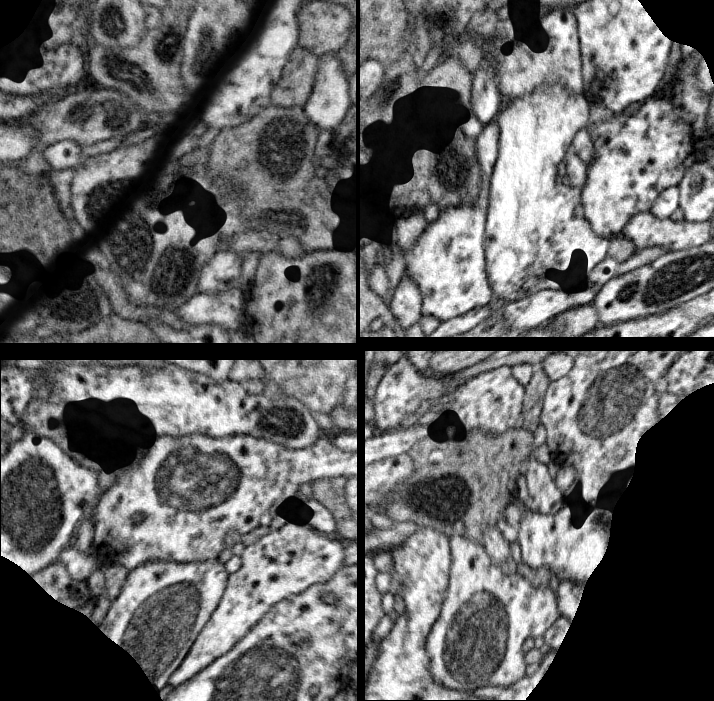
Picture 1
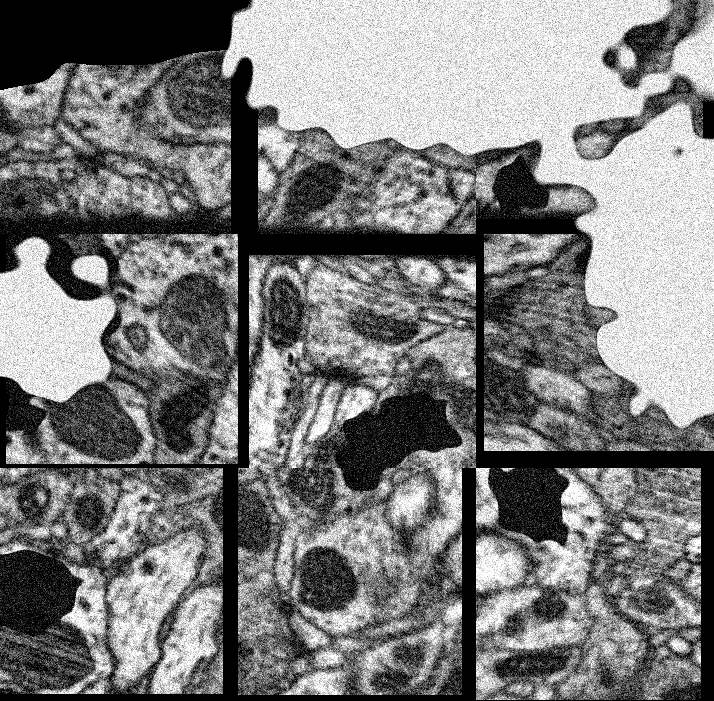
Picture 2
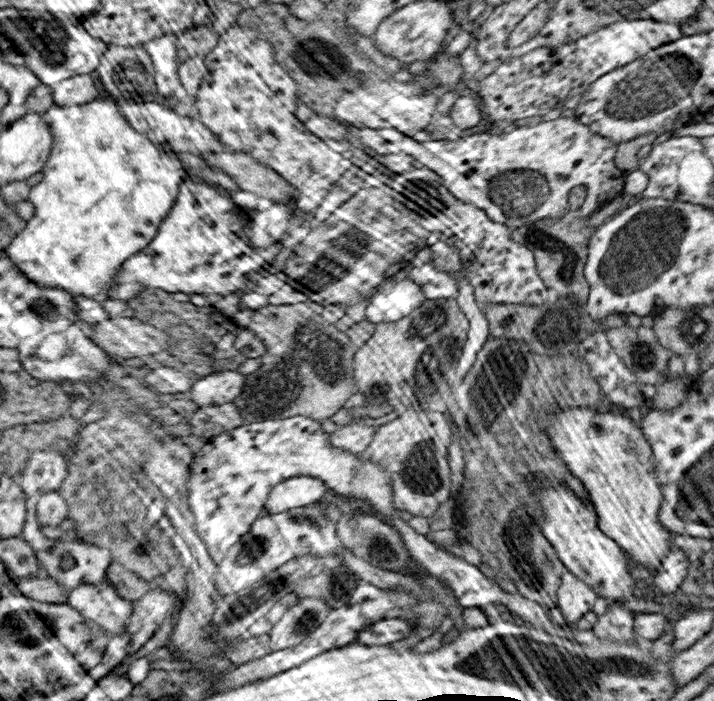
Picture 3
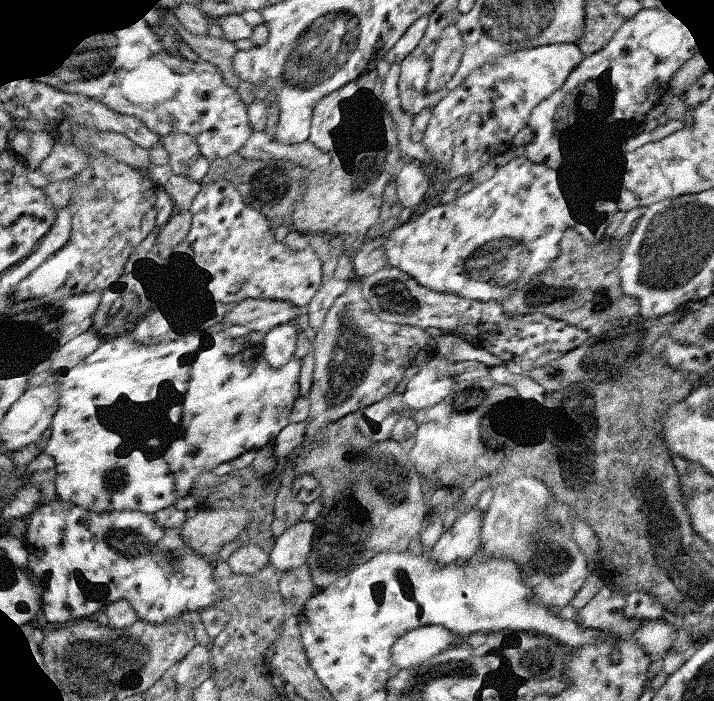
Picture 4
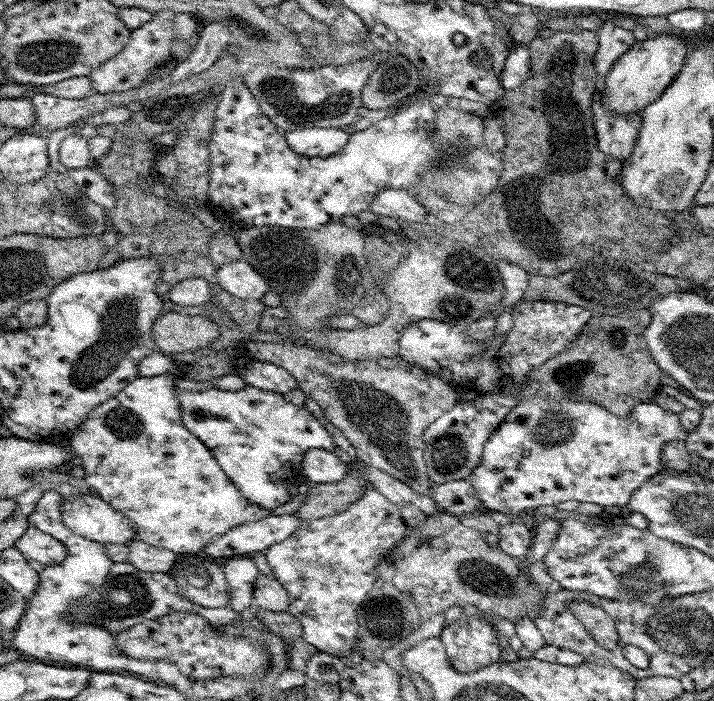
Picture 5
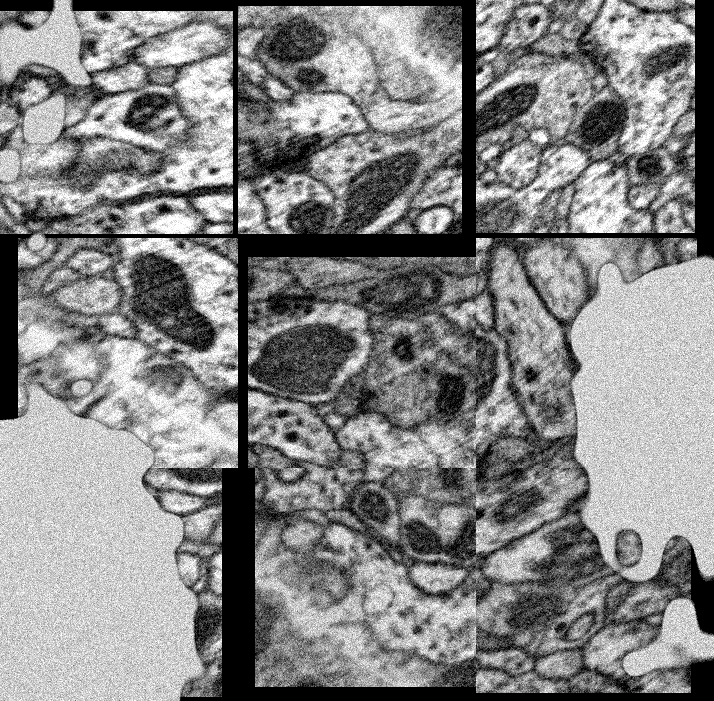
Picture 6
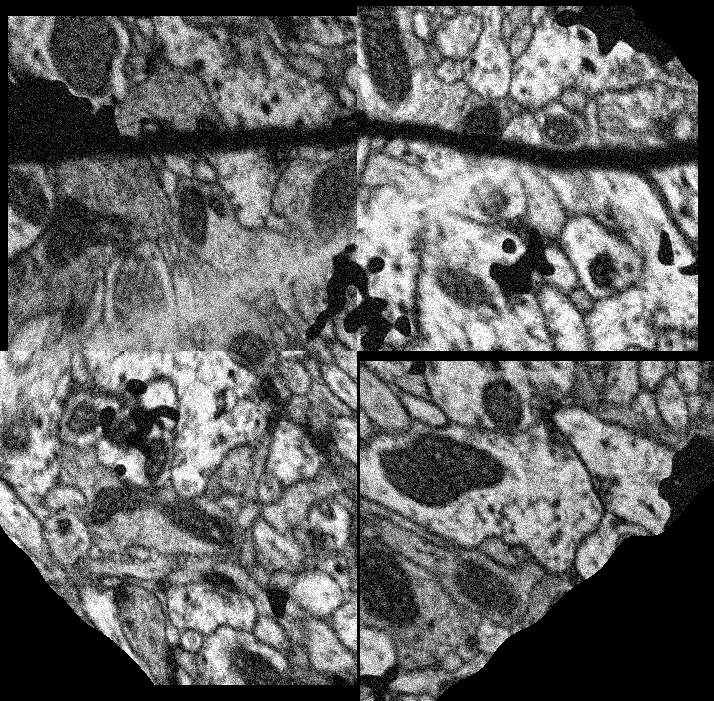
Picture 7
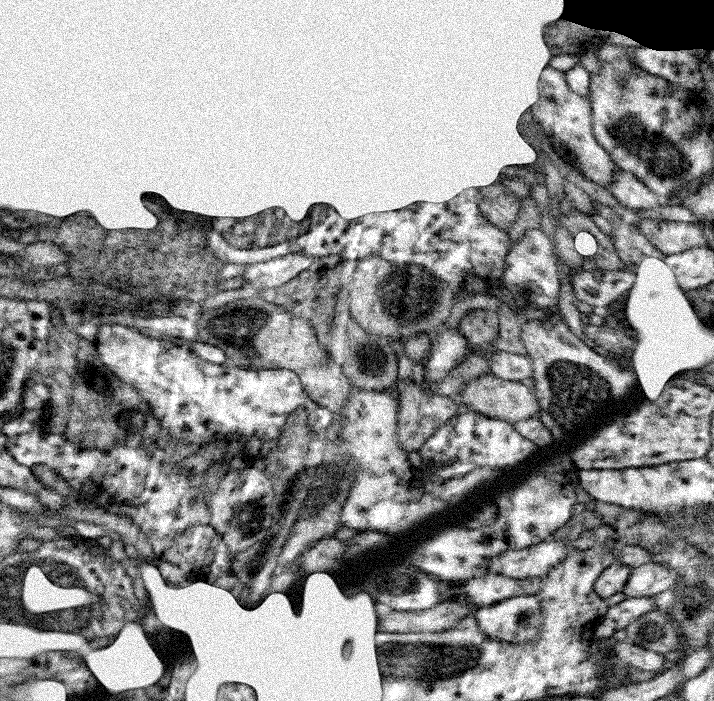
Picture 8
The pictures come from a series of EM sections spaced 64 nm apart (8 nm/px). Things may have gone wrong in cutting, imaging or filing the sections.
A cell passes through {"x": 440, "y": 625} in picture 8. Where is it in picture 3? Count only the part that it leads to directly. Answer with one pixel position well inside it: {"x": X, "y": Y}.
{"x": 122, "y": 70}

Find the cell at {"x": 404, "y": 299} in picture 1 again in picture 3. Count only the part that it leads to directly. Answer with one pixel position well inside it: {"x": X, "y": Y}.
{"x": 269, "y": 225}

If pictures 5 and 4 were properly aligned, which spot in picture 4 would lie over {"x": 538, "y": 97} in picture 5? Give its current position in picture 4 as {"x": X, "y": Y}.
{"x": 654, "y": 561}

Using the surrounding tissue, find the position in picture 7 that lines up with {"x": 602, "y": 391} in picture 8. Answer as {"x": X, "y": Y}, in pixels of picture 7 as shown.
{"x": 439, "y": 494}

